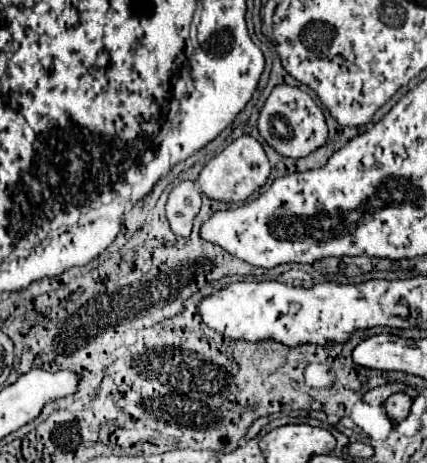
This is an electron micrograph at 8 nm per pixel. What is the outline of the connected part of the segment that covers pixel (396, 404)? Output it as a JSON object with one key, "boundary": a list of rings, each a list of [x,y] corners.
{"boundary":[[[405,392],[391,394],[385,402],[385,408],[387,408],[387,414],[393,422],[401,422],[411,412],[411,398]]]}

